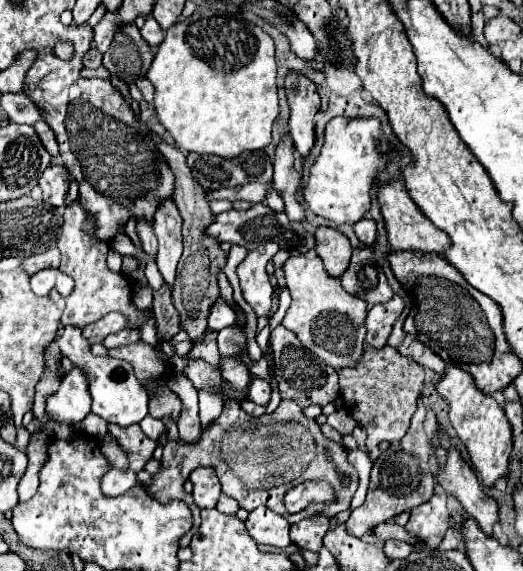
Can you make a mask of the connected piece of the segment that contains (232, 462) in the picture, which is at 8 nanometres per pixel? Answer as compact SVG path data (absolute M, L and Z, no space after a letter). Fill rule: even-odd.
M232 399L228 407L222 411L222 417L214 423L210 431L202 433L202 441L198 445L186 445L184 441L170 441L164 445L164 455L160 461L160 473L152 475L150 485L146 487L148 495L160 503L168 501L184 501L192 515L194 527L180 539L180 547L188 547L192 535L200 525L200 509L194 503L191 494L184 491L184 481L196 467L214 467L222 485L226 487L226 495L234 497L242 509L252 511L260 505L270 507L272 511L284 515L290 523L298 523L304 517L326 515L334 517L340 511L350 507L350 501L358 489L358 471L348 461L348 451L338 443L326 439L316 421L310 421L302 415L302 409L296 401L282 401L276 409L276 419L254 419L246 415L240 405ZM342 475L348 479L348 485L342 483ZM302 481L330 481L334 487L336 501L330 505L311 503L306 509L292 515L284 507L284 493L302 483Z

